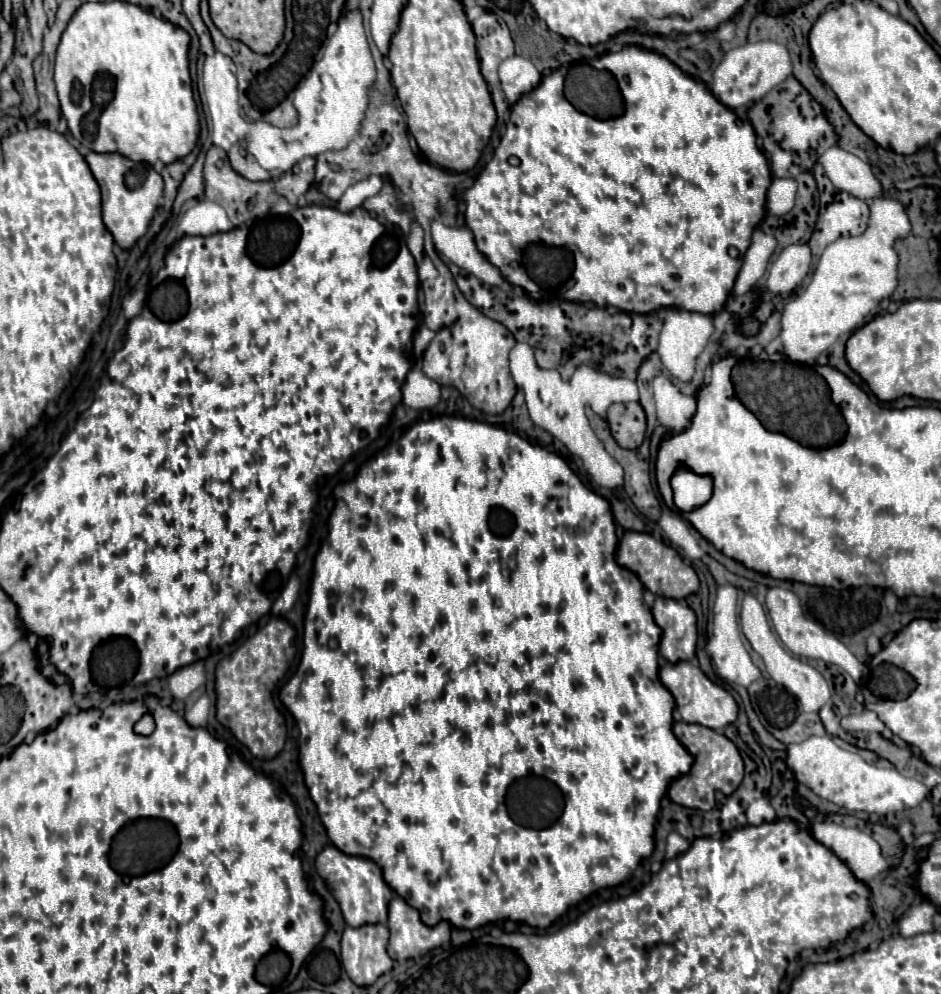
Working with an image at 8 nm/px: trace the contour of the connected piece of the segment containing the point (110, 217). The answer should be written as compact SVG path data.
M90 152L86 156L86 162L102 190L104 224L110 230L110 234L114 236L116 244L120 248L128 250L148 230L148 224L150 224L150 220L158 208L158 200L162 196L162 188L164 188L162 176L154 170L152 164L148 164L148 162L136 164L118 152L108 152L108 154Z

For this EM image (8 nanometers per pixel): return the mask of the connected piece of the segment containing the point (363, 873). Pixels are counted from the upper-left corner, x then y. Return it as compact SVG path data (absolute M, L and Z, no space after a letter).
M328 844L318 856L316 856L316 872L326 882L332 896L336 896L336 902L340 904L340 910L344 914L344 920L348 926L360 926L360 924L384 924L388 920L388 902L392 900L394 892L384 882L382 870L376 862L360 856L346 856L336 846Z

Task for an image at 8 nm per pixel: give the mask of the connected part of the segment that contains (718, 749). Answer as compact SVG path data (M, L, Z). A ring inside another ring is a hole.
M676 722L674 724L674 736L684 744L684 748L694 756L694 764L688 774L676 778L672 786L668 788L668 796L672 802L696 808L696 810L712 810L716 806L716 794L732 794L744 776L744 764L736 750L736 746L724 736L714 732L712 728L700 726L700 724L688 724L688 722Z

